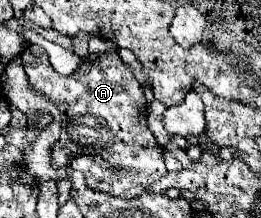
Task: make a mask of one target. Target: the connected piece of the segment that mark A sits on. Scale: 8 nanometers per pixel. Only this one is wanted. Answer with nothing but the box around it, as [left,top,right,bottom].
[22,44,168,180]

